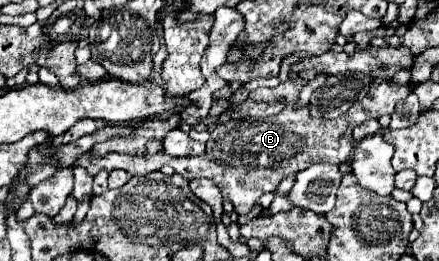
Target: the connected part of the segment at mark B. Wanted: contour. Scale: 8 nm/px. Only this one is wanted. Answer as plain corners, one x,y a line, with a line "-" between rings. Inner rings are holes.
294,78
294,80
282,82
276,88
258,88
250,92
248,100
284,102
284,110
278,116
270,116
270,118
228,120
224,124
216,124
216,128
210,134
210,140
206,142
204,156
188,156
188,158
174,158
168,154
128,156
128,154
116,154
116,152
98,156
96,152
86,152
70,168
82,166
90,176
96,176
102,170
110,172
116,168
122,168
132,176
146,176
154,170
160,170
162,166
172,166
174,172
182,174
186,180
196,180
196,178
212,180
222,190
222,196
232,202
238,214
248,214
262,194
274,192
274,188
278,186
282,178
296,174
316,162
340,164
340,162
346,162
348,158
352,160
356,150
352,130
364,120
380,118
382,114
392,114
396,104
410,94
408,86
394,86
394,84
382,82
378,86
372,86
362,100
354,102
350,112
342,114
336,120
328,120
328,118
312,118
308,104
304,108
296,108
300,90
304,86
306,86
306,80

